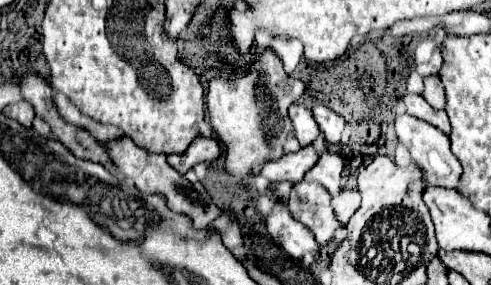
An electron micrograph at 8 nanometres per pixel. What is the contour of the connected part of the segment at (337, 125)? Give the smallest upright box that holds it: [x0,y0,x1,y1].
[312,104,346,144]

